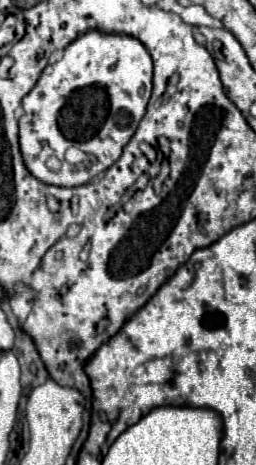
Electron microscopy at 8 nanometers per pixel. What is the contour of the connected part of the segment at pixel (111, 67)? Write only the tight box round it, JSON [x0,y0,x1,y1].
[20,29,152,187]

